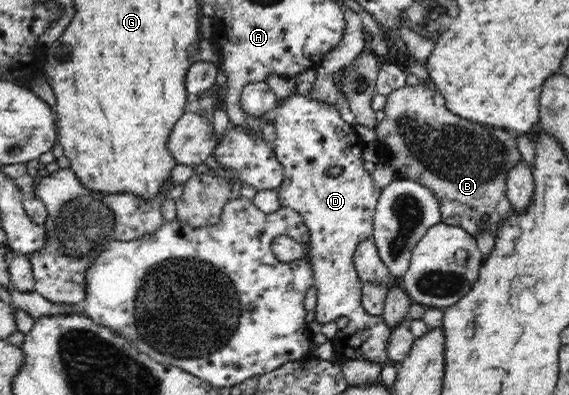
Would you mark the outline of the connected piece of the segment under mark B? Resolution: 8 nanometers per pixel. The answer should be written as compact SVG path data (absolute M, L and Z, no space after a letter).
M427 83L401 87L388 94L387 98L385 117L375 128L382 162L391 167L398 178L413 180L436 196L440 203L441 223L459 226L474 238L483 232L497 238L504 220L513 214L507 197L509 172L525 159L518 149L518 134L453 114L446 107L445 97L440 91Z

